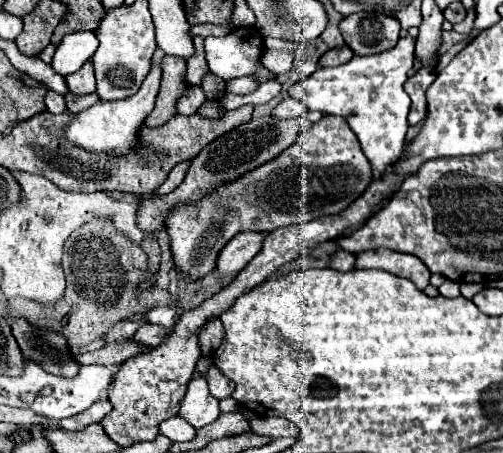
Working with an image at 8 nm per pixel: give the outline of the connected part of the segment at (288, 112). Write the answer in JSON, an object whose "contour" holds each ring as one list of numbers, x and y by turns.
{"contour":[[285,98,279,106,275,106,275,110,273,110,273,114,277,116,277,118,293,118,293,116,301,116,303,112,307,112,307,108,305,108,305,104,303,102,299,102,299,100,295,100,295,98]]}

